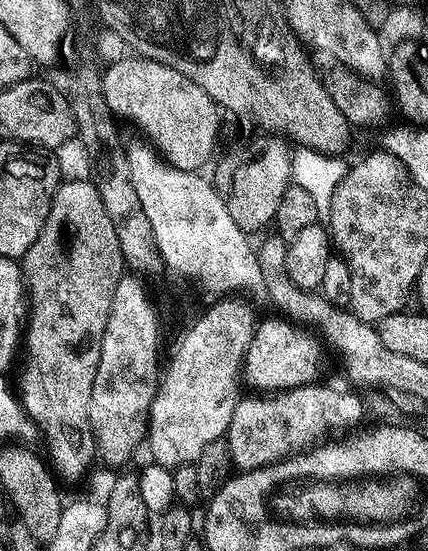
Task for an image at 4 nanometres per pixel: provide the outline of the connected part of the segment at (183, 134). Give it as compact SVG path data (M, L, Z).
M128 56L106 64L101 74L103 95L110 110L130 117L169 164L188 173L204 170L204 165L214 160L222 110L187 75L146 57Z

